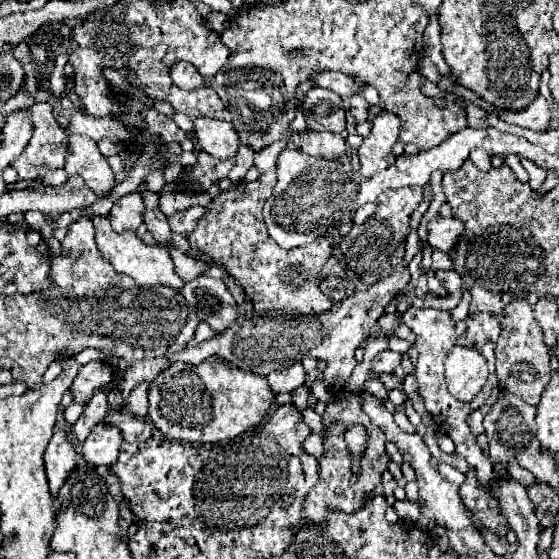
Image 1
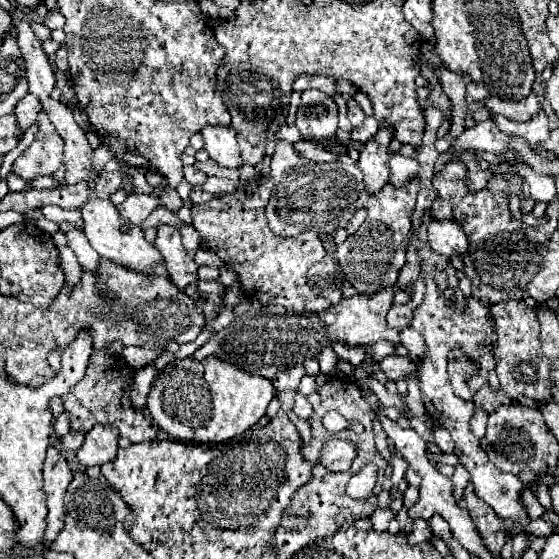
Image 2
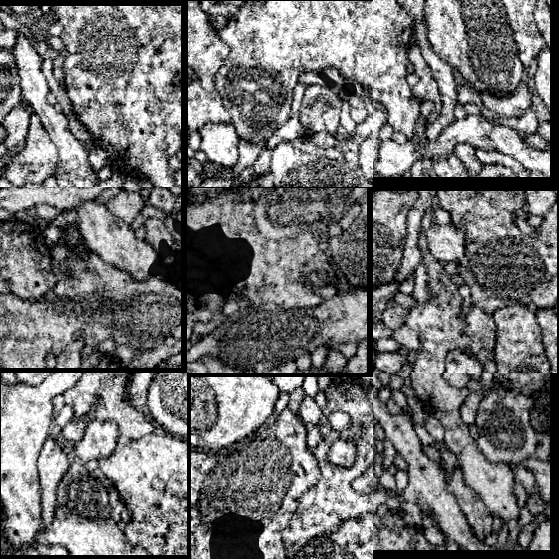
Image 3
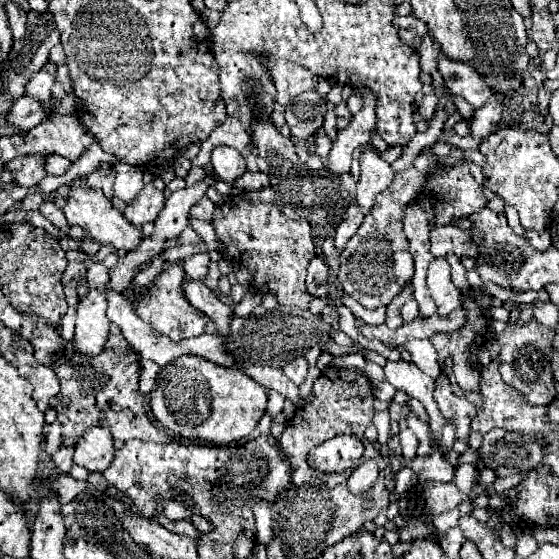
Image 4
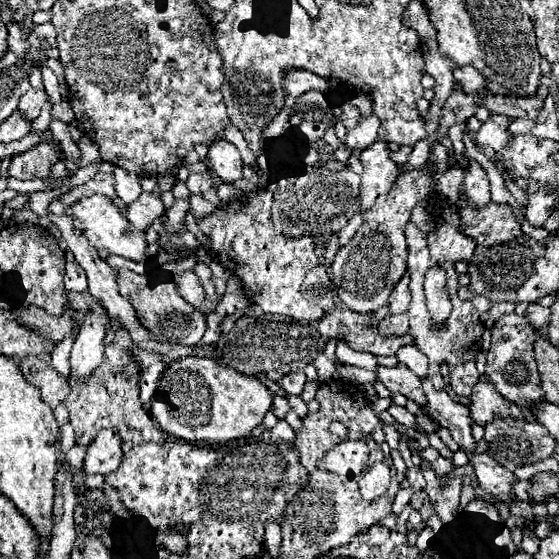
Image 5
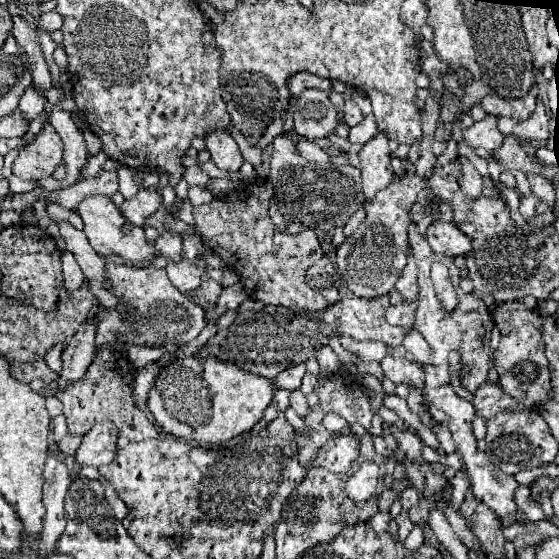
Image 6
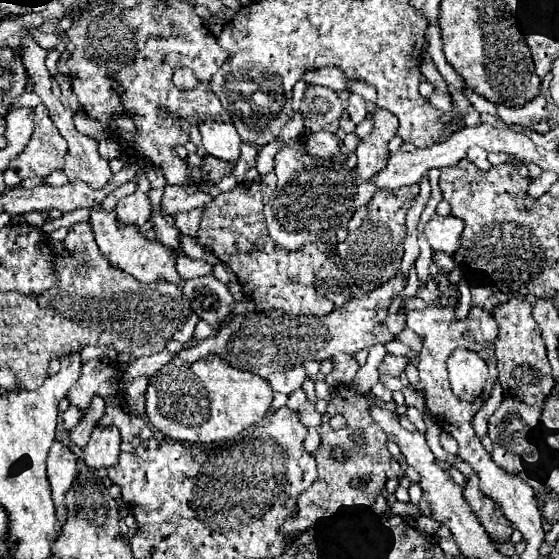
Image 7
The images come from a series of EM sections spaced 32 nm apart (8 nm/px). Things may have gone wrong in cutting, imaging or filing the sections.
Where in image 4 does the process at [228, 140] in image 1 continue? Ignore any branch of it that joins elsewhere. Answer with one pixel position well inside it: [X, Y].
[229, 165]

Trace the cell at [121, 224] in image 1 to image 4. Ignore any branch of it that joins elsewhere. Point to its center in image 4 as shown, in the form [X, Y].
[145, 208]

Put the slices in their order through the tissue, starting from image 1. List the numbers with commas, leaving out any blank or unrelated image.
1, 7, 3, 2, 6, 5, 4

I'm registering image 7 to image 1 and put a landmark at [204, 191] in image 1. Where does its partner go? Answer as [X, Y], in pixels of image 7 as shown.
[208, 190]

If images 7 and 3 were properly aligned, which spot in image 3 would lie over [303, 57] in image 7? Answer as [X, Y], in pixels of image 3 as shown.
[306, 56]

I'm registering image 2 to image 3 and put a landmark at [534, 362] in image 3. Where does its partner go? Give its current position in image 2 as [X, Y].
[533, 360]

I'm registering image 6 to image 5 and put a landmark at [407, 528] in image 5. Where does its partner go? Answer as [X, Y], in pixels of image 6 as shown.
[394, 530]

